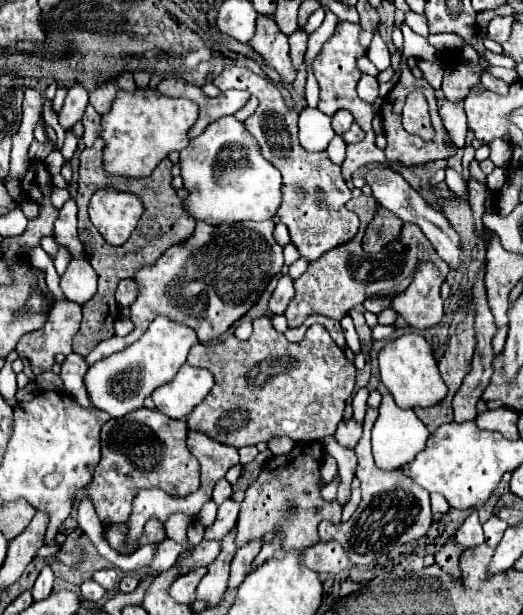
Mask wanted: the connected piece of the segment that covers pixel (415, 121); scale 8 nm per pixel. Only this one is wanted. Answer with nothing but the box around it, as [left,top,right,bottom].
[404,91,434,141]

